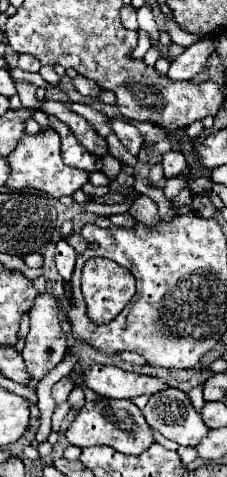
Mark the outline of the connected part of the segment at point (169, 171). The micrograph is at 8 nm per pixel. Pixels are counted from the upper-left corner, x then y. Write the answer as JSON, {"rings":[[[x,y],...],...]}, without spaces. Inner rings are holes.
{"rings":[[[168,151],[162,157],[162,167],[164,167],[166,177],[176,177],[188,167],[188,163],[180,151]]]}

